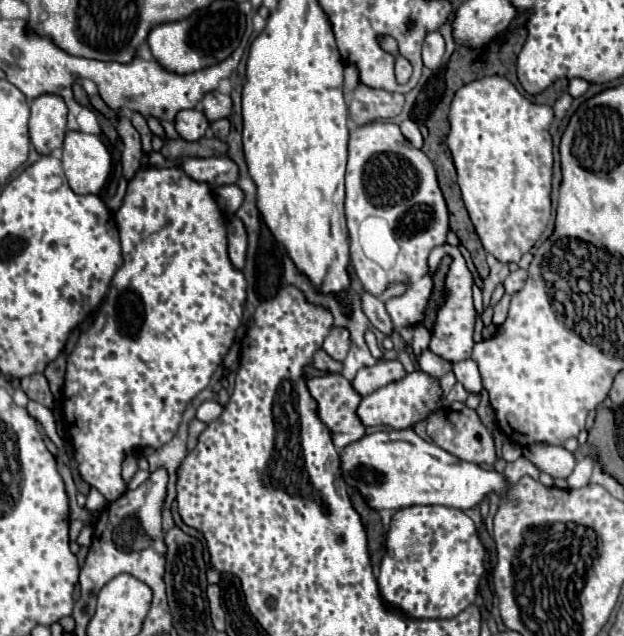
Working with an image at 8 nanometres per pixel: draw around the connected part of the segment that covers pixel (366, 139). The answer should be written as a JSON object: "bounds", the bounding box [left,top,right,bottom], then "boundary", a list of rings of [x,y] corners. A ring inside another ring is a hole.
{"bounds":[345,122,449,328],"boundary":[[[369,122],[363,126],[349,124],[349,162],[347,162],[347,200],[345,200],[345,214],[347,214],[347,228],[351,238],[351,264],[355,276],[363,288],[373,296],[381,296],[383,290],[391,282],[407,282],[409,290],[385,302],[385,308],[395,324],[395,328],[413,326],[421,322],[423,310],[433,290],[433,280],[429,274],[427,258],[429,252],[445,244],[445,236],[449,230],[449,214],[437,184],[435,168],[431,160],[401,134],[401,128],[393,122]],[[369,216],[381,216],[387,220],[395,232],[399,254],[389,268],[373,262],[365,256],[359,244],[359,224]]]}

